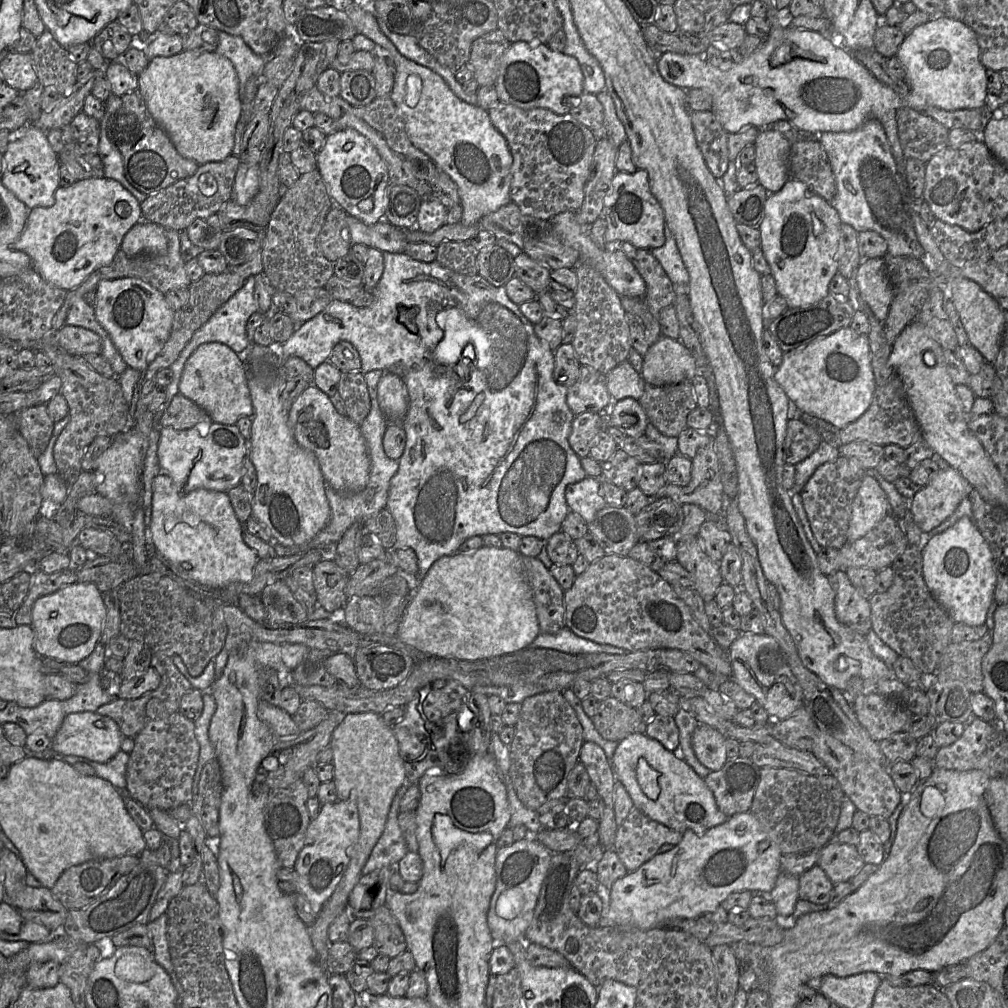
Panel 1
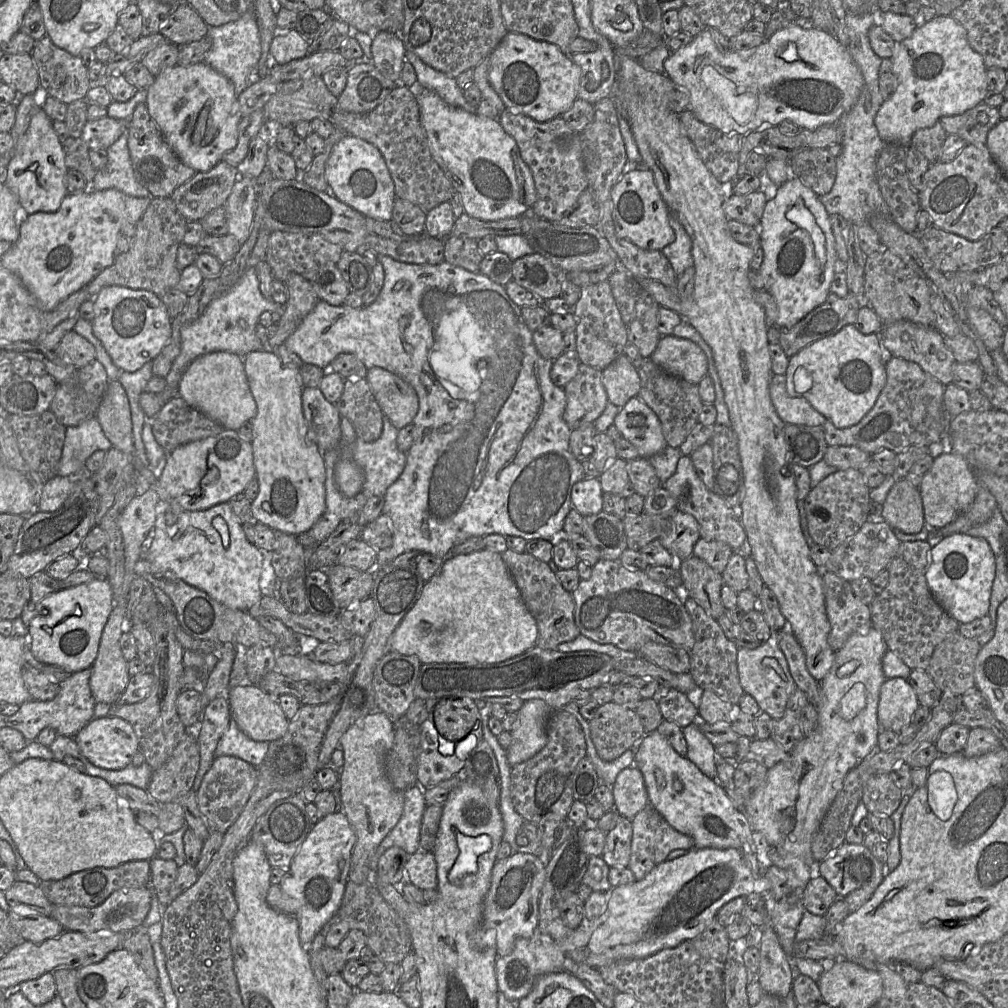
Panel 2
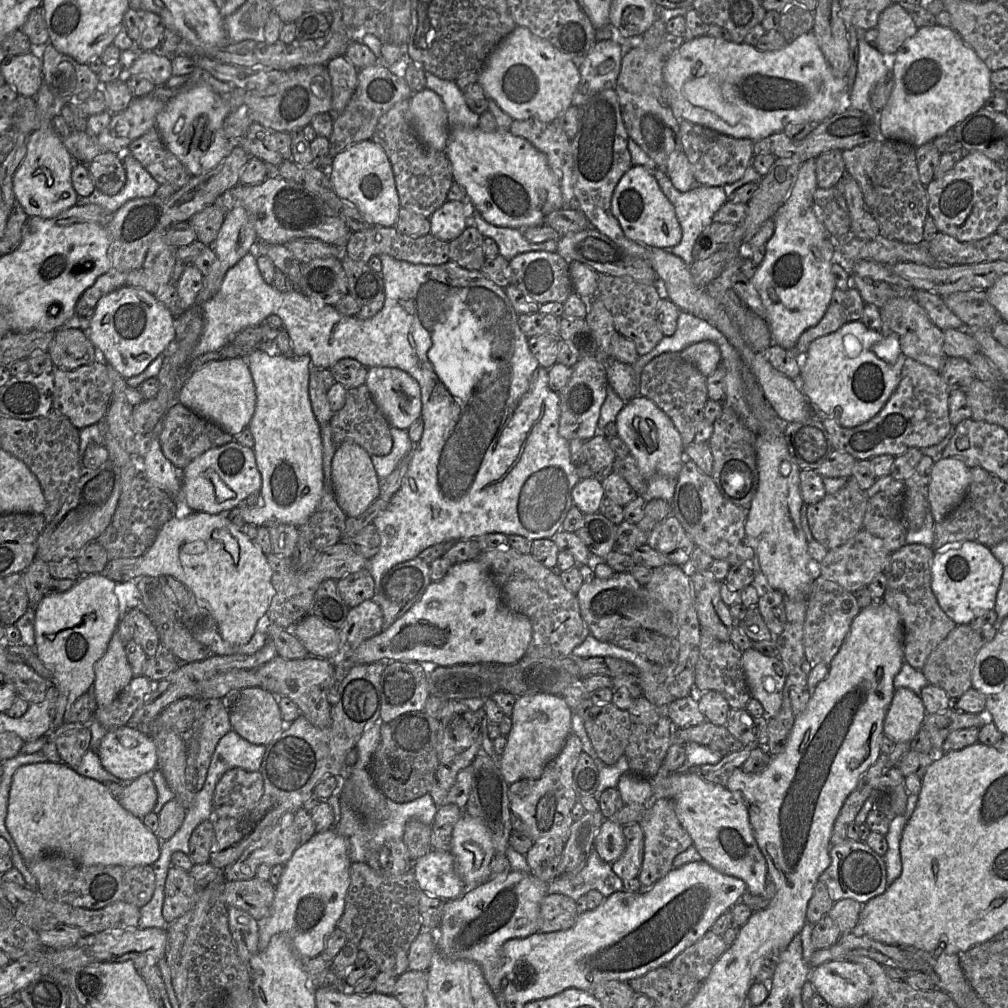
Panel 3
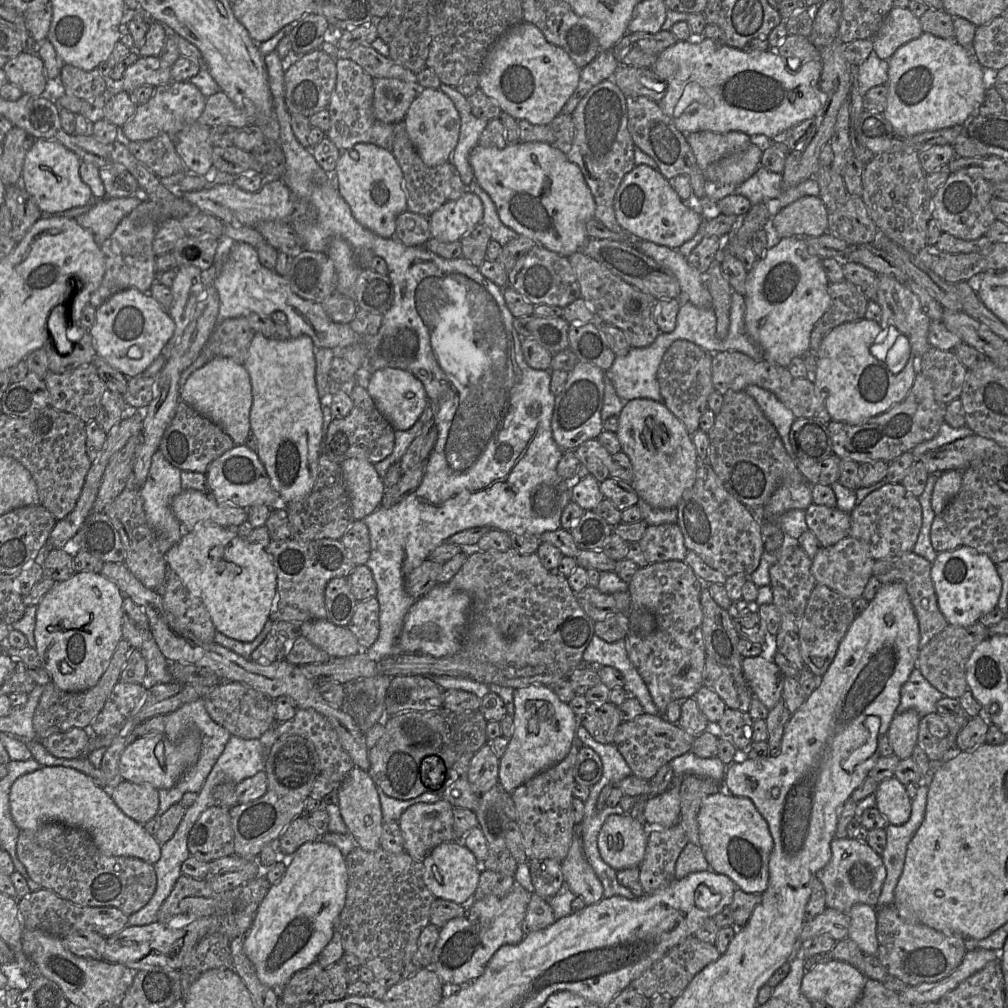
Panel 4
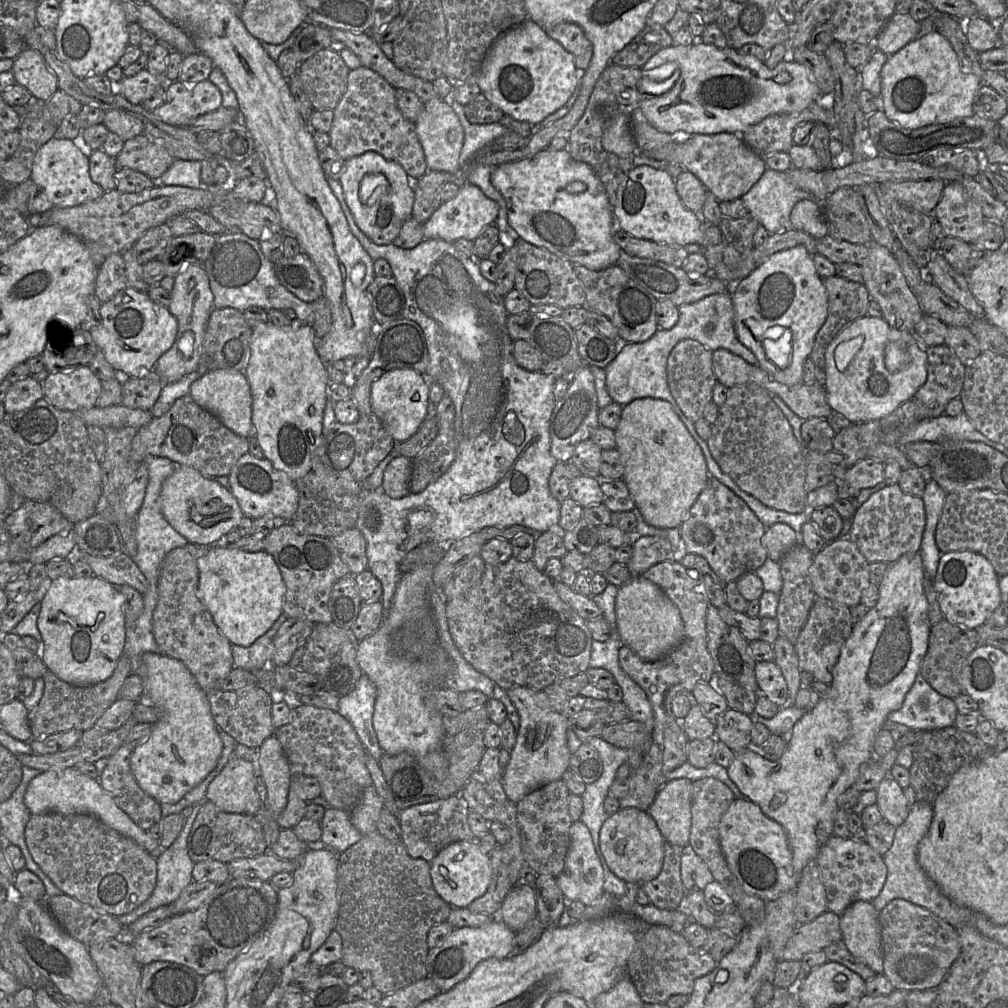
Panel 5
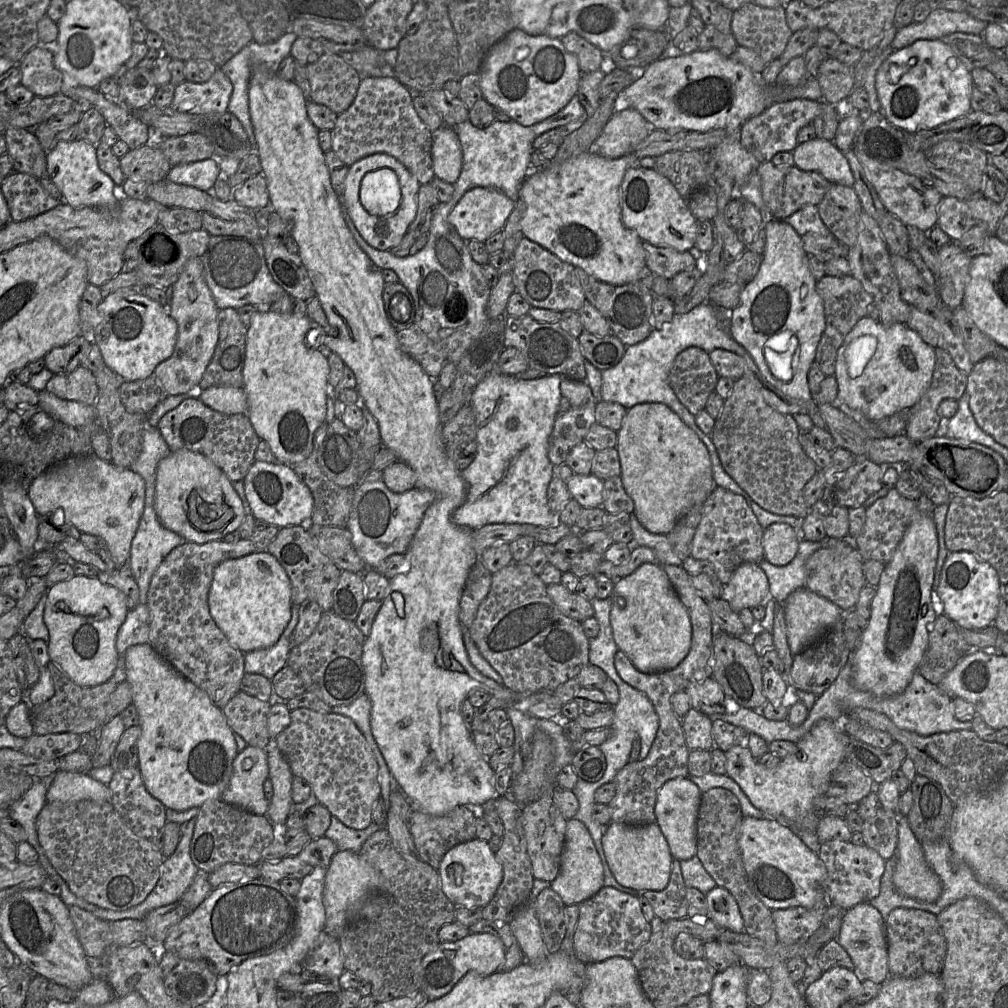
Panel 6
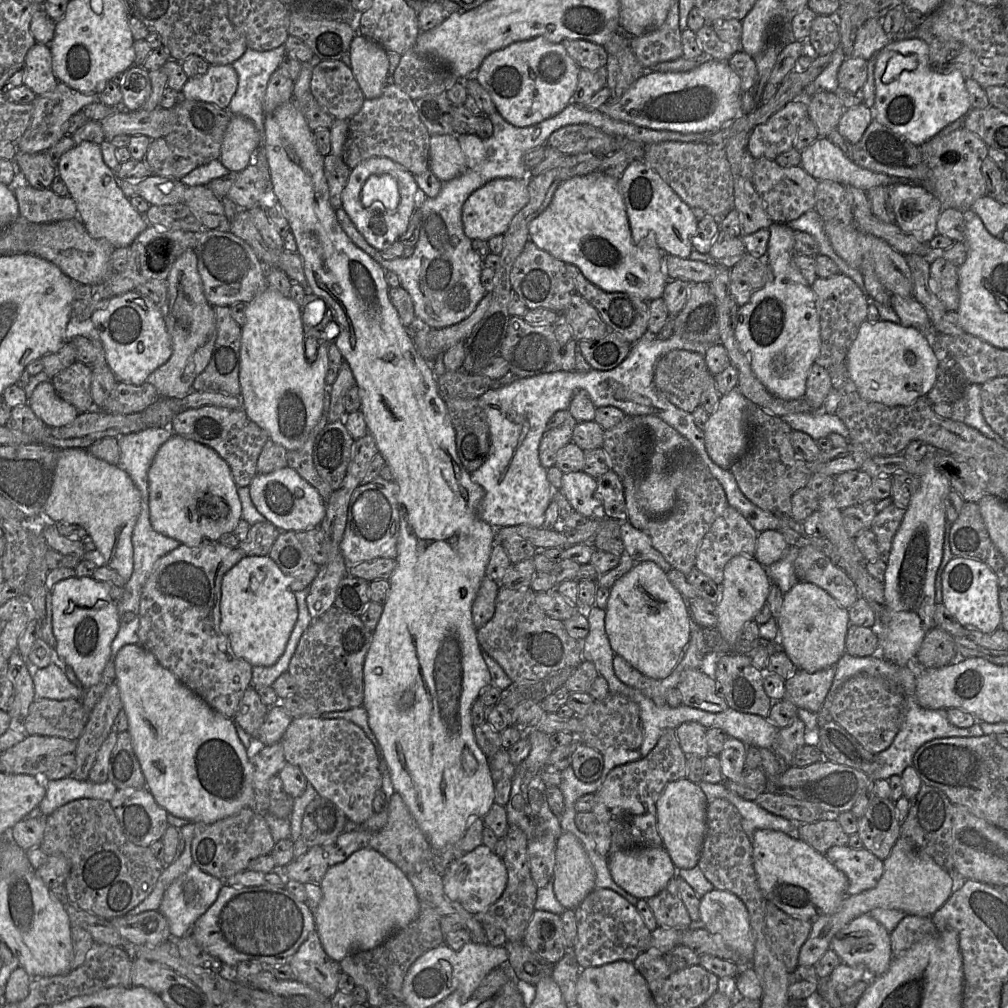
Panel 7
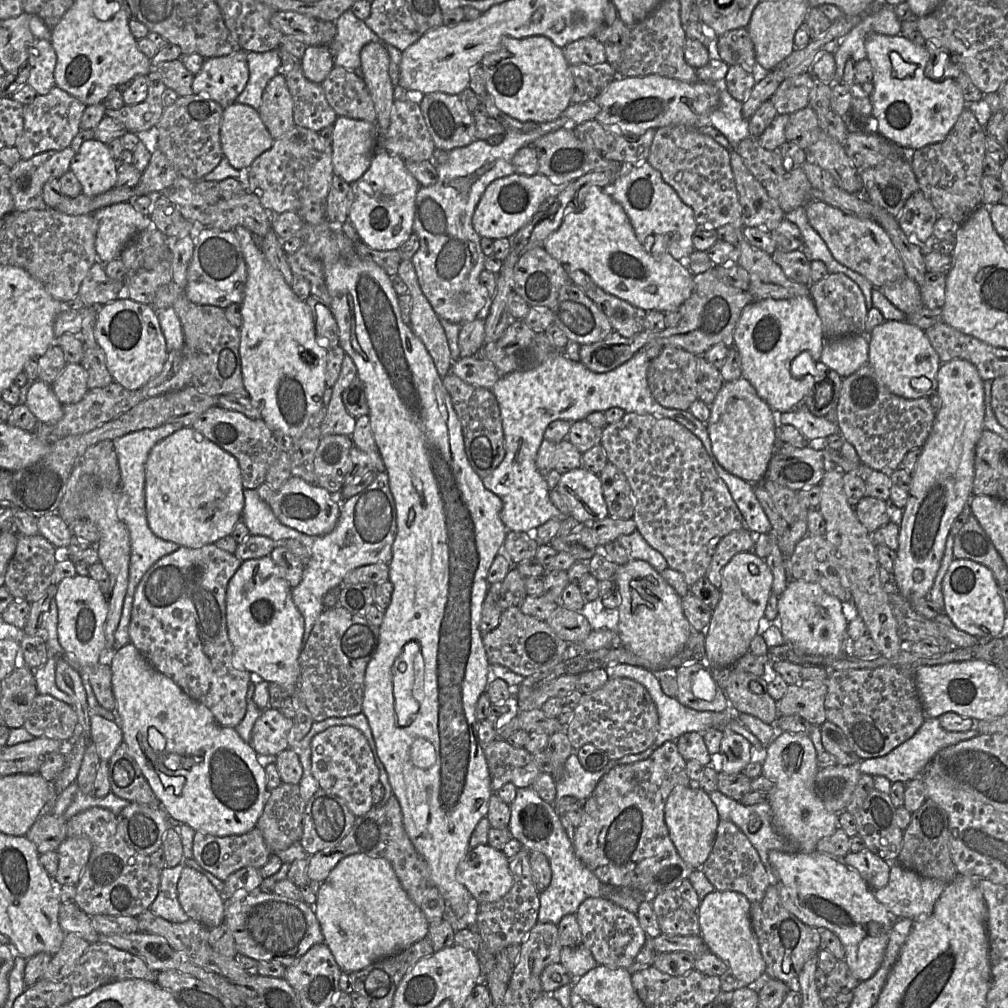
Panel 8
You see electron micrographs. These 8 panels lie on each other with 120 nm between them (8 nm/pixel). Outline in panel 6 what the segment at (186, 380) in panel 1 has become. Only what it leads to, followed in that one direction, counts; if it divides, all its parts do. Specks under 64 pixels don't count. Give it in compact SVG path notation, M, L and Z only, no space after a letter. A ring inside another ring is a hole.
M210 387L203 390L200 400L209 408L223 414L247 414L248 401L243 388Z

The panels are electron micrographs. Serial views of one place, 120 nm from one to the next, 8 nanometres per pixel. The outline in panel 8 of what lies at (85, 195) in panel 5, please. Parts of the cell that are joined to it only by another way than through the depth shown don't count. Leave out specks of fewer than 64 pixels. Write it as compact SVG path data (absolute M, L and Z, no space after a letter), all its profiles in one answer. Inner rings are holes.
M91 139L75 153L70 171L81 183L82 194L95 197L115 187L120 161L113 158L107 144ZM120 202L101 208L93 213L98 222L98 231L95 247L98 259L107 263L113 259L119 258L120 253L126 244L139 232L152 225L150 217L138 212L131 202Z

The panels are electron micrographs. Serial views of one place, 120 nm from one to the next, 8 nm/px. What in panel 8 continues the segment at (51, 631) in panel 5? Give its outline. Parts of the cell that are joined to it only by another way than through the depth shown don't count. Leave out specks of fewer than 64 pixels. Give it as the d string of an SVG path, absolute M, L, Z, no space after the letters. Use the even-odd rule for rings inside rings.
M89 576L64 578L55 595L58 607L57 634L60 645L69 658L81 665L97 665L105 649L105 623L108 603L97 581Z

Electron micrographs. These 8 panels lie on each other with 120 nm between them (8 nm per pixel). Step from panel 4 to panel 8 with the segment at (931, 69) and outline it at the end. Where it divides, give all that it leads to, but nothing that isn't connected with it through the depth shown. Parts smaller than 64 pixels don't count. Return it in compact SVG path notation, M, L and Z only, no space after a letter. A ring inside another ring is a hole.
M875 32L865 38L867 60L873 68L872 115L877 120L877 132L905 149L919 149L943 141L966 108L966 101L956 79L935 81L925 74L929 53L924 46L916 45L903 35L888 36Z

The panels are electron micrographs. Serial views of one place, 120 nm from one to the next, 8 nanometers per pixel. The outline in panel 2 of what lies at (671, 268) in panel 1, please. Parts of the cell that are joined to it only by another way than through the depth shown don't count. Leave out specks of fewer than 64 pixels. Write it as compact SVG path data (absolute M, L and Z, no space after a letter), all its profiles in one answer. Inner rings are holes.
M670 215L669 224L675 232L675 240L661 251L669 260L676 276L693 266L692 241L675 215Z

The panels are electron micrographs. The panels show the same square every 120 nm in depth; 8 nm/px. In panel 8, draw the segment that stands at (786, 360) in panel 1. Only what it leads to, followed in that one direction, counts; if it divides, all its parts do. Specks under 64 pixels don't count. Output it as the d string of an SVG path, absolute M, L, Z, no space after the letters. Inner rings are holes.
M887 320L873 328L868 335L868 343L868 364L891 393L906 399L936 394L937 374L942 363L925 331L906 320Z

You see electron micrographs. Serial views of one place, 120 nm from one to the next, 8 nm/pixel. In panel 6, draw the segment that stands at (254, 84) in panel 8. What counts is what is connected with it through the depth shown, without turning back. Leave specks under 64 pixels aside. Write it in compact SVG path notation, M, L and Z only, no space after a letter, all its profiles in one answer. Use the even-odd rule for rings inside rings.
M288 31L285 35L273 43L259 44L255 41L251 41L249 44L243 47L240 52L238 52L220 67L224 74L231 80L233 85L233 91L228 105L228 112L235 115L243 125L248 135L248 139L254 147L254 151L256 151L256 138L250 116L248 93L252 71L255 66L263 65L271 73L276 73L281 61L290 55L292 44L297 38L298 36L295 33Z

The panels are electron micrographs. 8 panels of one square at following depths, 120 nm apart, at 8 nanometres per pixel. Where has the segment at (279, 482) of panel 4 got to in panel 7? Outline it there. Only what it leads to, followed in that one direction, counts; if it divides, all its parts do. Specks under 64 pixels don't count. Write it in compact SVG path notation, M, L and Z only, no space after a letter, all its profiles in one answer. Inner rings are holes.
M270 286L247 304L245 316L239 372L242 408L253 422L268 433L274 443L287 450L299 449L323 411L329 345L320 344L316 358L308 360L302 306Z

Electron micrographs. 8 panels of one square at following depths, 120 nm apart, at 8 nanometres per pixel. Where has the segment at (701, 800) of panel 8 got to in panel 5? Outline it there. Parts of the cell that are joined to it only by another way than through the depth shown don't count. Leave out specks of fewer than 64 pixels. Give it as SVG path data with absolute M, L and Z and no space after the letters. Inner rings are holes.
M686 778L666 782L647 811L665 841L681 847L689 844L692 788Z

